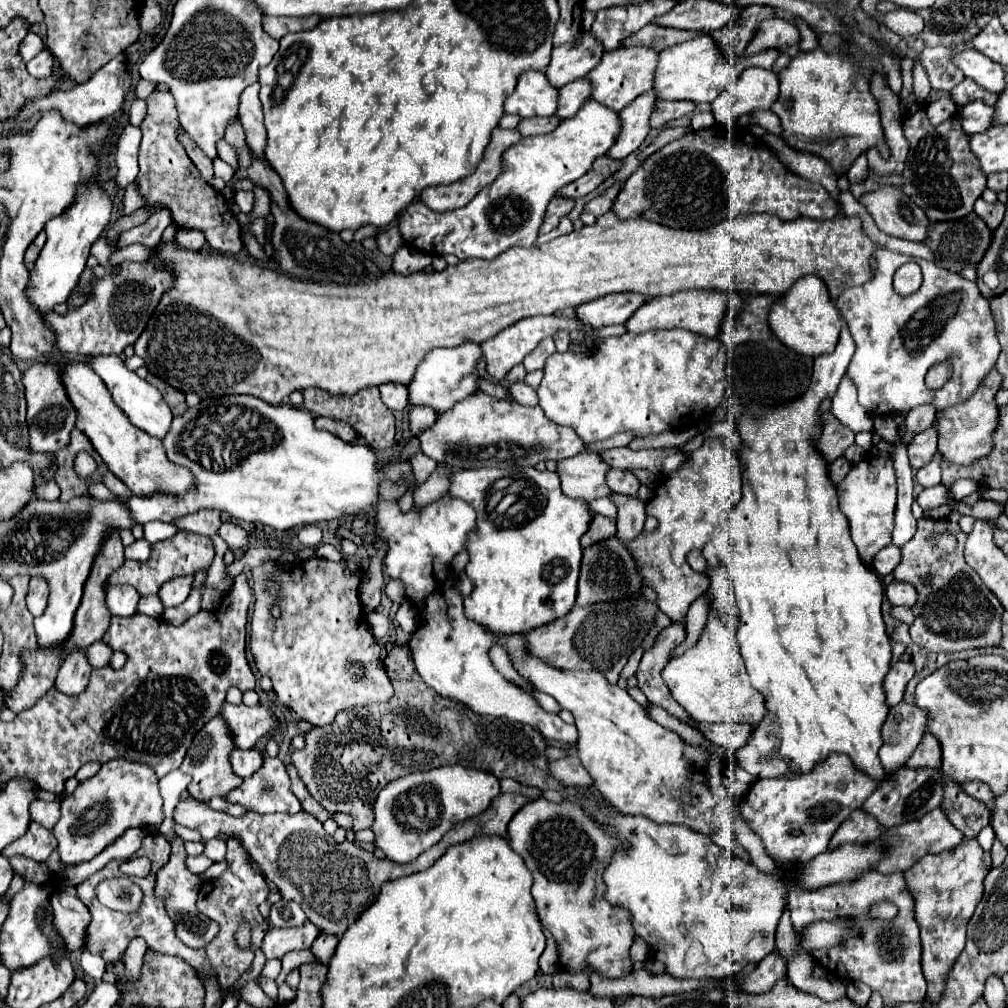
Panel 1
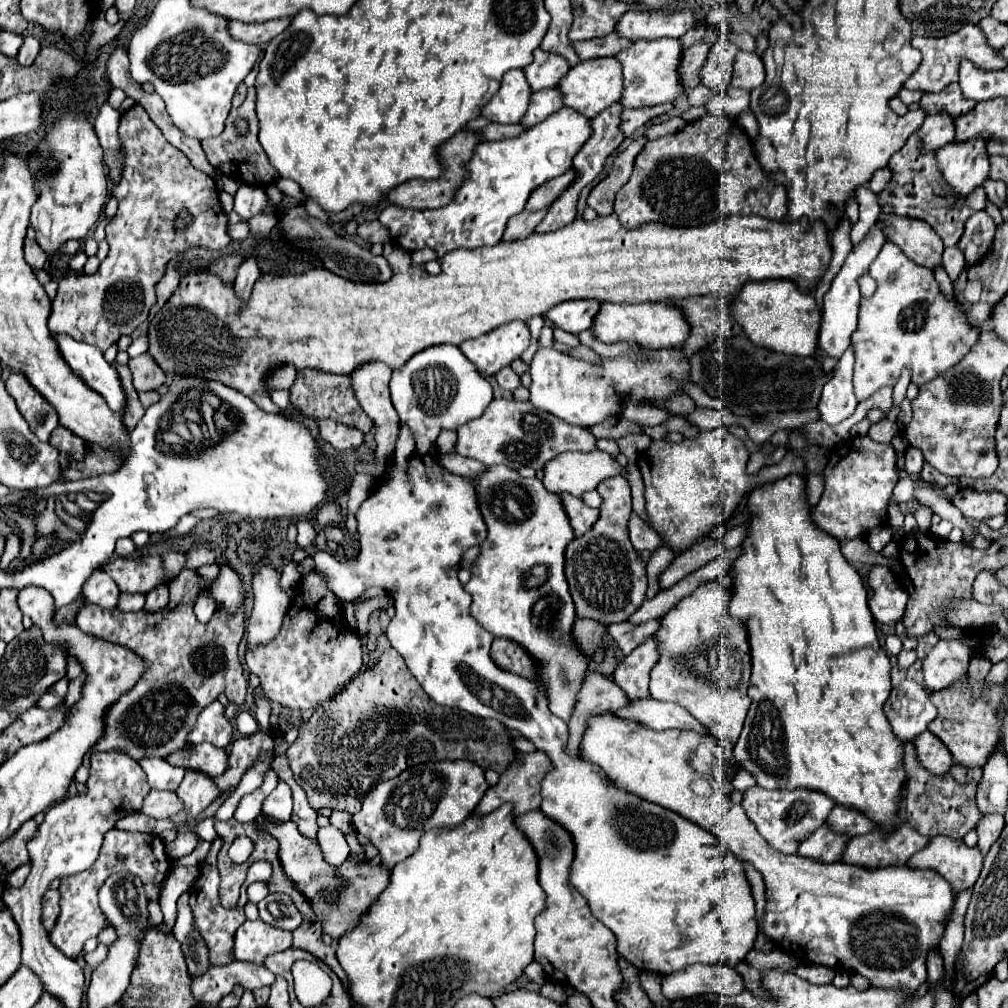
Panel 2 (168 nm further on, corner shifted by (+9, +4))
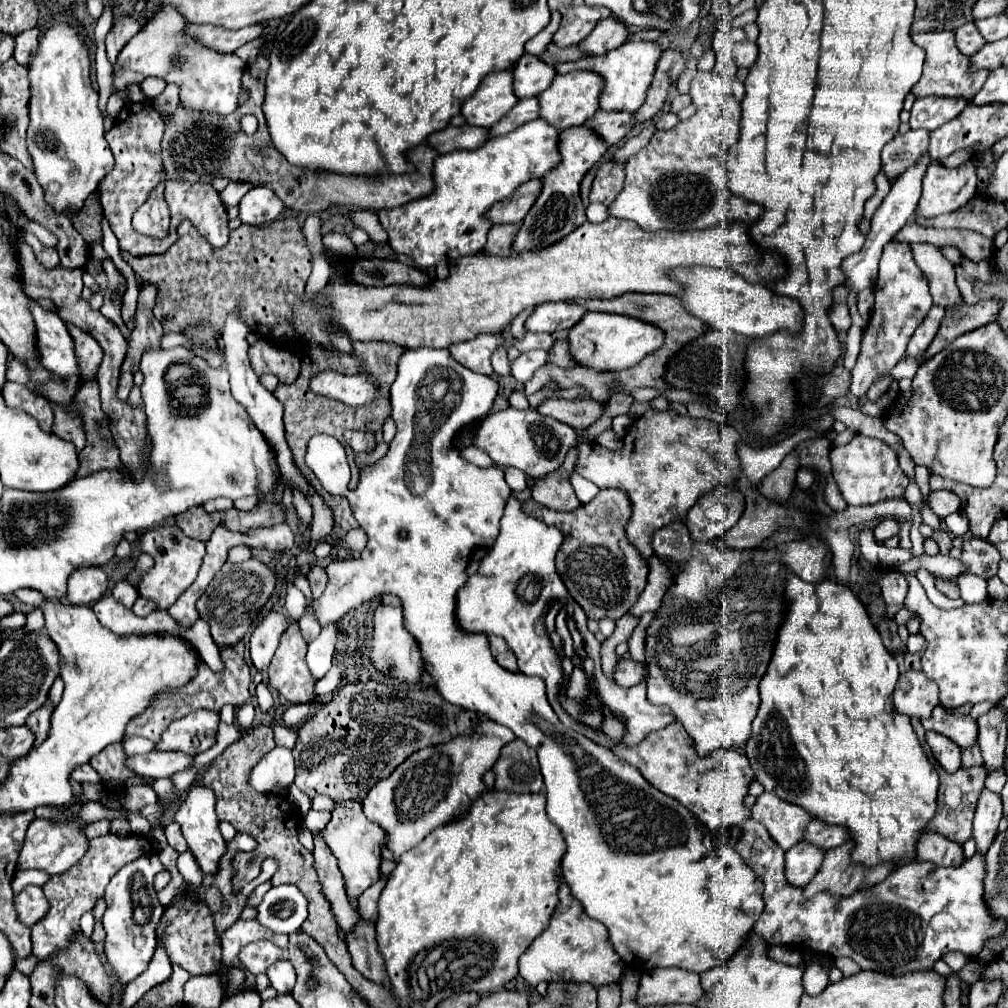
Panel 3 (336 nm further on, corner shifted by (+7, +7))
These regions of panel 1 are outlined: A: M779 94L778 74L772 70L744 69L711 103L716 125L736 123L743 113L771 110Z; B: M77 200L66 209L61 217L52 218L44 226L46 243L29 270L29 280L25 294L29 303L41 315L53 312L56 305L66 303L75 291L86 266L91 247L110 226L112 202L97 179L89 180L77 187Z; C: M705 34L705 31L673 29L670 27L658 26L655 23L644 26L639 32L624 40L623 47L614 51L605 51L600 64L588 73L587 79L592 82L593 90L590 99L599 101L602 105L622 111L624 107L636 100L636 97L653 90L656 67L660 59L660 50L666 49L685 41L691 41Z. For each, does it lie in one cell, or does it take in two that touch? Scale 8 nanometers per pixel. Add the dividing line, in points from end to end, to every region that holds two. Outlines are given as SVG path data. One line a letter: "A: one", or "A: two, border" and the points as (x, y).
A: one
B: one
C: two, border (623, 46), (636, 43), (648, 44), (659, 50)

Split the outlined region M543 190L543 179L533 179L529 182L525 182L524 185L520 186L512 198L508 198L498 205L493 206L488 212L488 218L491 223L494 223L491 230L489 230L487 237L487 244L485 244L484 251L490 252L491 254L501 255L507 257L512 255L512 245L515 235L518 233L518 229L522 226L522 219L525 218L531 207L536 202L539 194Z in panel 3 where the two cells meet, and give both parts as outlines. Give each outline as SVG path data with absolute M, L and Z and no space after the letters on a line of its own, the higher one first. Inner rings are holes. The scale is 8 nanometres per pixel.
M533 179L520 186L512 198L508 198L493 206L488 212L488 218L494 225L506 223L522 223L531 207L543 190L543 179Z
M522 223L493 225L491 230L489 230L484 251L501 255L502 257L512 255L514 237L518 233L520 226L522 226Z

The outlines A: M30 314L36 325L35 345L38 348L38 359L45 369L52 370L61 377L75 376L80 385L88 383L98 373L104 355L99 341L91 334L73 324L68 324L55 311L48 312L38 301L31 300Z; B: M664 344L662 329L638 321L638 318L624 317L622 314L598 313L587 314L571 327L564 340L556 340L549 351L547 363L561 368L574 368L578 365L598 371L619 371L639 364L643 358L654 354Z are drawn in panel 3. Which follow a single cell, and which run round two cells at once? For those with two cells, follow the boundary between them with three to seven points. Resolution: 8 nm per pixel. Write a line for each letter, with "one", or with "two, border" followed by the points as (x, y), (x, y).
A: two, border (68, 324), (66, 327), (73, 340), (73, 352), (77, 358), (78, 368), (87, 380)
B: two, border (567, 338), (569, 352), (580, 364)

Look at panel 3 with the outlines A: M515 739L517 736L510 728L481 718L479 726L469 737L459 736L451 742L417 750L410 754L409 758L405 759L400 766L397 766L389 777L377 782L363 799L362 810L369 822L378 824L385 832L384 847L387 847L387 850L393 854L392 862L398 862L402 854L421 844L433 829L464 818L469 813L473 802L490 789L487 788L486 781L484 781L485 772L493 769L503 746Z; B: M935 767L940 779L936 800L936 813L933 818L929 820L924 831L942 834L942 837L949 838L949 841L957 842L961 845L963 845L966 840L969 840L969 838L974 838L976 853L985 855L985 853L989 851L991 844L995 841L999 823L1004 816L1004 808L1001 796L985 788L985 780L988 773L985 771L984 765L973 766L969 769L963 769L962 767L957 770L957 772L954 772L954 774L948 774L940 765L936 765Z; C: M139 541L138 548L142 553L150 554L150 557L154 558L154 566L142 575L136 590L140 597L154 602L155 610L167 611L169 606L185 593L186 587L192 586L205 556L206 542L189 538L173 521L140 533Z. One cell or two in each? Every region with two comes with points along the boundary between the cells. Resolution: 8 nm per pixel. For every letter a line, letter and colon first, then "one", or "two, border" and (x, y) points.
A: one
B: two, border (985, 789), (980, 792), (975, 806), (971, 821), (972, 837)
C: one

